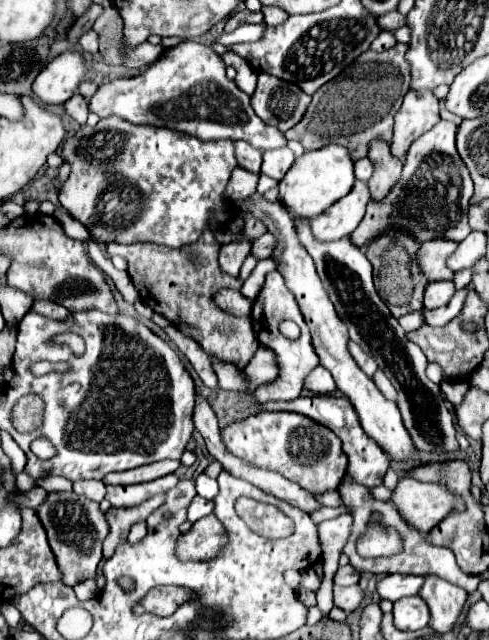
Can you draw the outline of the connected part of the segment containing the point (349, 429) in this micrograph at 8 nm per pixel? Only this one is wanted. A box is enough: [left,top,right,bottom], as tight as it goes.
[263,396,391,488]

